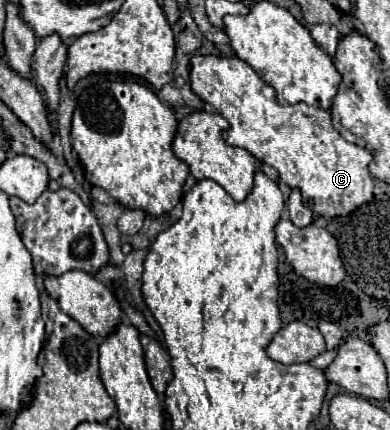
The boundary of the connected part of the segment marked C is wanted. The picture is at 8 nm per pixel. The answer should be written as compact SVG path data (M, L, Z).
M194 55L190 63L192 91L202 101L214 105L230 123L230 129L224 131L224 141L232 147L242 147L258 161L272 165L288 187L300 189L304 201L312 201L314 219L342 217L372 201L374 185L368 173L372 153L348 143L334 129L328 111L304 103L278 103L274 89L238 57Z

